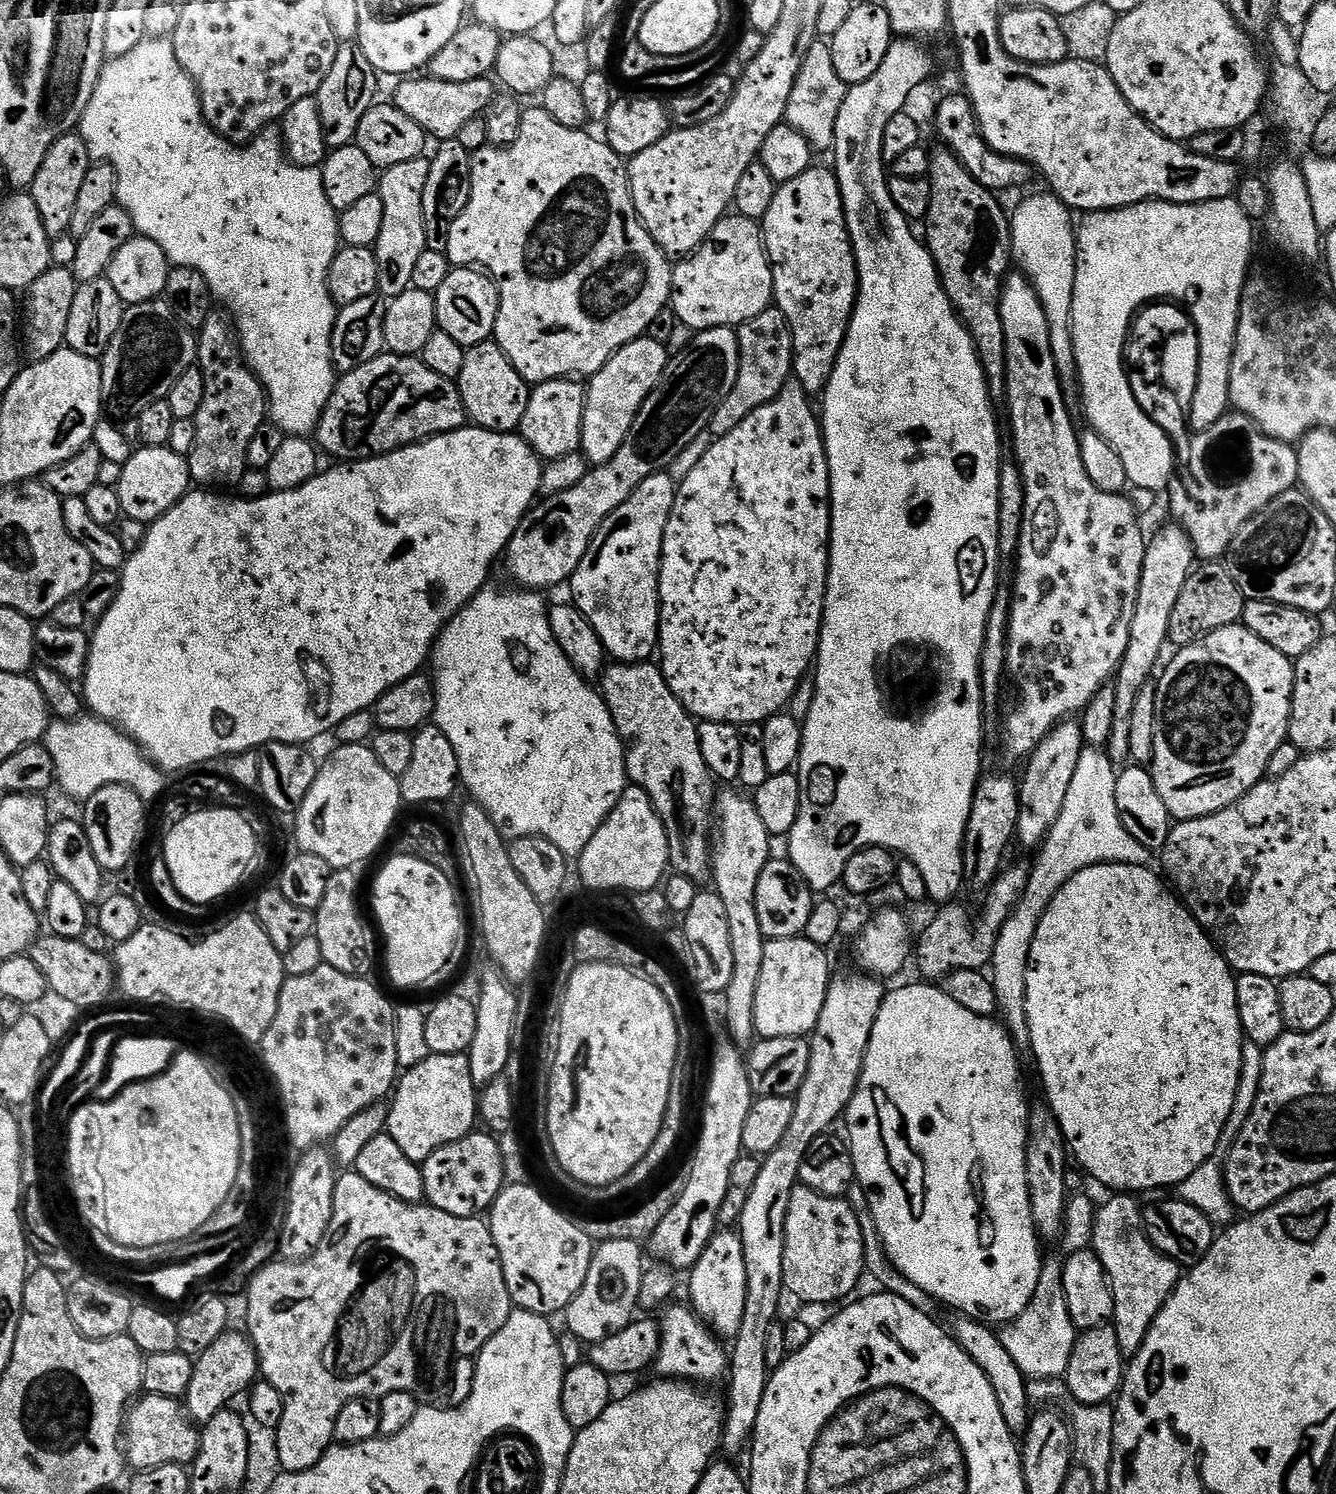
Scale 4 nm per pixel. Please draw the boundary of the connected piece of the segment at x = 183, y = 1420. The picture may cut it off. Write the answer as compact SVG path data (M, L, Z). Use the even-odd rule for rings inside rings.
M144 1394L131 1405L122 1429L122 1440L126 1445L127 1463L131 1467L133 1464L136 1470L161 1468L164 1464L188 1466L200 1452L200 1432L186 1415L181 1401L161 1396Z

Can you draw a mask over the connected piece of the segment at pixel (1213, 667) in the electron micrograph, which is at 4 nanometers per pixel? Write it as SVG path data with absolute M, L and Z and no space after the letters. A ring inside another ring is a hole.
M1239 623L1227 624L1225 628L1207 632L1199 640L1183 645L1177 652L1180 653L1169 662L1168 669L1164 673L1163 671L1159 673L1159 676L1161 675L1160 685L1154 688L1156 725L1154 726L1154 750L1150 771L1158 794L1162 794L1162 802L1166 802L1166 810L1172 815L1173 821L1179 822L1220 812L1226 806L1238 802L1255 784L1260 783L1267 773L1270 758L1280 749L1280 745L1285 743L1288 735L1288 719L1292 717L1292 684L1296 681L1296 669L1289 657L1283 656L1278 650L1262 642L1262 638L1258 638L1249 628Z

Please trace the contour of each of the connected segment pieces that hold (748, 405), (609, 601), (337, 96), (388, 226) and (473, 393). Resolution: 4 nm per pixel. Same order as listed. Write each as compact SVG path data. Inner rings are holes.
M769 310L758 314L758 318L748 320L735 329L736 341L740 343L740 365L738 382L732 395L723 401L722 407L712 421L710 428L717 437L726 435L746 419L755 409L776 399L784 391L793 375L792 370L792 332L788 322L779 311Z
M660 470L653 471L652 476L643 480L630 494L630 498L626 502L622 502L622 506L618 506L618 510L614 510L612 515L600 525L600 529L596 531L596 537L590 542L582 562L577 566L576 572L570 581L570 587L572 587L571 603L588 619L590 626L598 634L601 642L604 643L605 653L613 661L621 664L638 664L651 661L660 642L660 555L664 552L664 531L676 501L677 487L678 484L675 479L672 481L666 473L660 472Z
M359 50L337 51L336 61L318 93L320 117L324 123L324 142L329 149L347 148L356 139L362 118L377 103L376 80L378 73Z
M427 159L411 160L387 169L378 180L378 197L384 207L384 216L379 217L380 233L374 245L376 261L386 276L400 286L408 286L412 271L420 264L428 248L428 235L424 225L424 191L426 178L432 169ZM389 268L389 272L388 272Z
M489 342L467 349L458 387L467 419L475 427L484 428L487 432L509 434L519 429L526 414L530 385L521 378L518 370L514 370L510 358L506 358L499 344Z

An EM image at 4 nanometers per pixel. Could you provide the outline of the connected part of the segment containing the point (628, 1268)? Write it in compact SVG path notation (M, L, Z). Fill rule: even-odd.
M605 1240L595 1245L590 1270L586 1274L586 1282L582 1282L582 1290L578 1290L578 1294L568 1303L566 1309L569 1330L578 1339L585 1340L585 1345L591 1346L610 1338L610 1334L618 1334L618 1330L631 1324L637 1315L642 1274L646 1267L644 1252L640 1248L643 1247L639 1240Z

